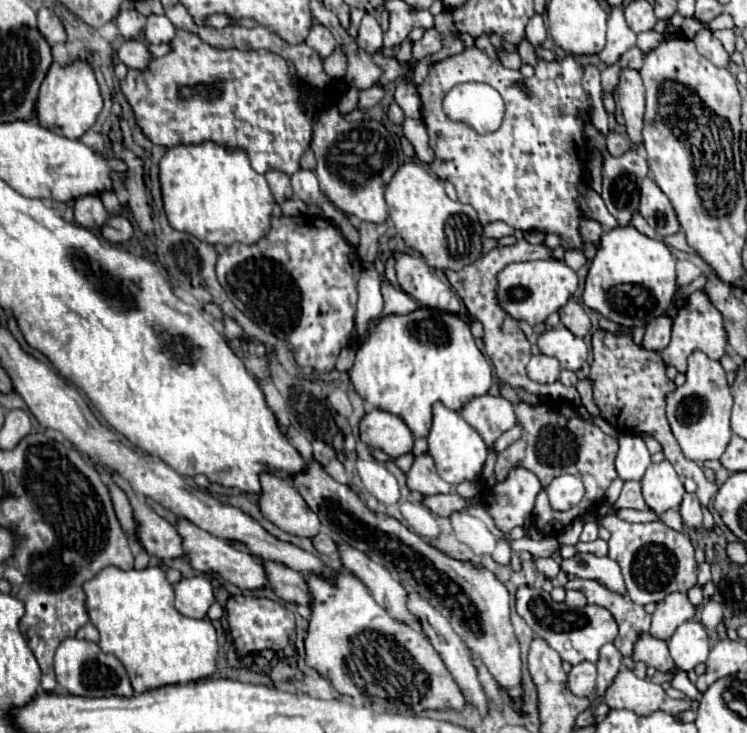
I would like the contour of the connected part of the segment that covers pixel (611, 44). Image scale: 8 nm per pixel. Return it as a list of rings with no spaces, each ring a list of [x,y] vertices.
[[[613,9],[607,21],[607,43],[603,47],[603,51],[599,53],[599,59],[605,65],[613,65],[617,63],[617,59],[635,45],[635,33],[629,29],[629,25],[625,23],[623,11],[621,9]]]

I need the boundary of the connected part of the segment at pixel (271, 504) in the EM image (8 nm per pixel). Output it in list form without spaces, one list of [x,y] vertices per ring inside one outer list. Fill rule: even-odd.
[[[269,473],[261,475],[261,513],[279,529],[299,535],[315,537],[319,533],[319,517],[309,509],[291,479],[281,479]]]

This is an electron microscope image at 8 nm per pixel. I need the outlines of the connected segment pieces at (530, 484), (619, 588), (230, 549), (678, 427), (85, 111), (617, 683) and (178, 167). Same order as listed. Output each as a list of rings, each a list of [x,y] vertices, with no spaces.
[[[513,469],[503,483],[497,483],[493,489],[489,489],[483,495],[481,503],[483,503],[485,511],[493,517],[497,529],[501,529],[503,533],[509,533],[513,527],[523,527],[525,517],[533,509],[533,503],[535,503],[539,489],[541,489],[539,479],[533,473],[527,473],[527,469]]]
[[[577,553],[575,557],[561,561],[561,569],[567,571],[569,575],[597,581],[605,585],[609,591],[615,591],[619,595],[627,593],[621,569],[609,557],[597,557],[593,553]]]
[[[179,519],[177,529],[179,529],[179,535],[183,537],[183,549],[187,549],[187,559],[191,561],[193,569],[197,569],[201,573],[209,573],[209,575],[221,577],[221,579],[237,585],[239,589],[249,589],[249,591],[261,589],[261,587],[265,587],[269,583],[265,567],[251,553],[229,545],[227,541],[223,541],[223,539],[203,531],[203,529],[199,529],[197,525],[191,525],[191,521]]]
[[[691,353],[689,367],[685,373],[687,381],[665,397],[667,401],[667,421],[671,431],[689,461],[703,463],[709,459],[719,459],[731,439],[731,389],[725,379],[725,371],[719,361],[709,359],[705,353]]]
[[[77,59],[69,65],[53,63],[39,93],[39,101],[35,107],[35,119],[41,125],[47,125],[47,129],[67,137],[67,139],[79,139],[97,119],[103,107],[103,97],[99,83],[95,79],[93,67],[87,59]]]
[[[629,669],[619,671],[605,693],[605,703],[611,709],[627,709],[637,715],[651,715],[653,711],[667,711],[677,715],[691,707],[689,701],[671,699],[661,685],[649,679],[639,679]]]
[[[217,143],[177,145],[167,149],[159,163],[165,213],[173,229],[191,233],[209,245],[253,245],[269,233],[275,207],[273,193],[243,151],[227,151]]]

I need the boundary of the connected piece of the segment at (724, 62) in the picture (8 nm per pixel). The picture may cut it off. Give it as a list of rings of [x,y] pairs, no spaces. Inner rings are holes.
[[[705,27],[705,29],[701,29],[701,31],[697,31],[697,35],[695,35],[695,47],[699,49],[699,53],[703,55],[703,57],[707,57],[713,65],[717,65],[717,67],[729,67],[729,53],[723,49],[723,45],[721,45],[721,41],[717,41],[715,37],[713,37],[713,33]]]

